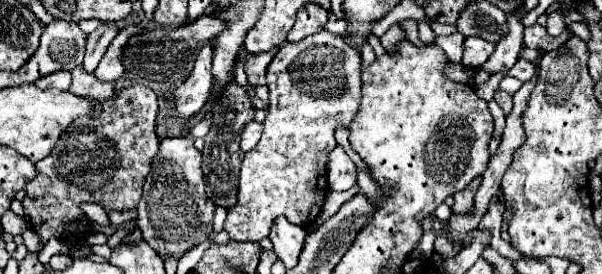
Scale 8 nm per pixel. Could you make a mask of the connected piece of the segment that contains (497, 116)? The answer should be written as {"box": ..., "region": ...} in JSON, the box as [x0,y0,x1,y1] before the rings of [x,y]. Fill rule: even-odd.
{"box":[488,100,506,156],"region":[[[494,100],[488,103],[488,108],[493,116],[494,124],[495,124],[494,125],[495,129],[491,141],[489,143],[489,149],[488,149],[490,156],[492,156],[494,152],[498,149],[498,146],[501,142],[503,131],[506,126],[506,121],[505,121],[506,115]]]}

